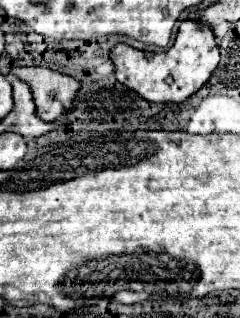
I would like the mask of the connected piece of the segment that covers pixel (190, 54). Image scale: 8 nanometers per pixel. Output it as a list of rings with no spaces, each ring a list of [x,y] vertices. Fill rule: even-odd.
[[[182,21],[176,41],[168,51],[150,55],[120,43],[110,51],[110,59],[114,63],[116,79],[130,91],[136,91],[142,99],[152,103],[182,103],[210,79],[220,61],[220,53],[210,27],[204,27],[204,23]],[[168,77],[172,77],[172,83],[166,83]]]

